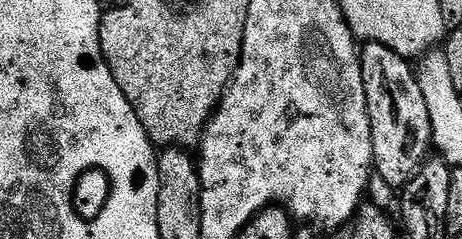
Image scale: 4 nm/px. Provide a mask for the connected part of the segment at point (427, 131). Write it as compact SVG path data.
M370 41L360 50L359 56L371 119L373 168L376 176L381 176L387 184L403 187L425 164L433 149L433 128L427 99L423 99L423 91L419 91L414 66L391 51L391 47Z

